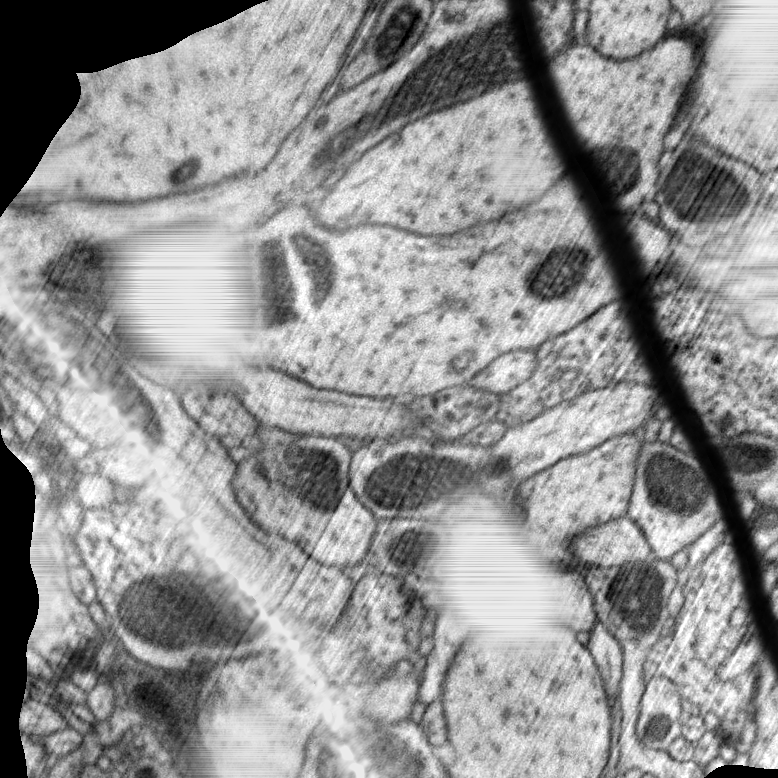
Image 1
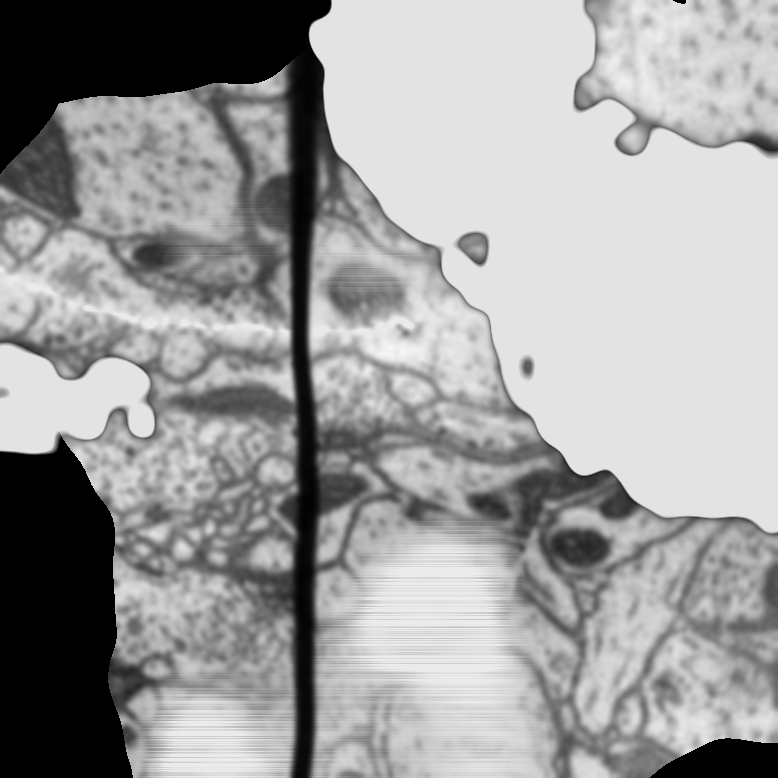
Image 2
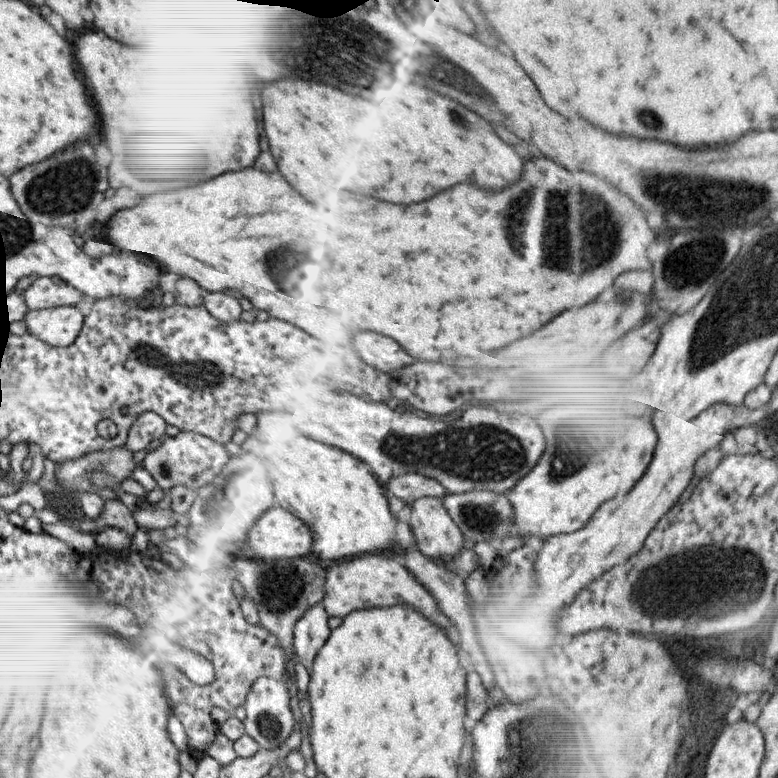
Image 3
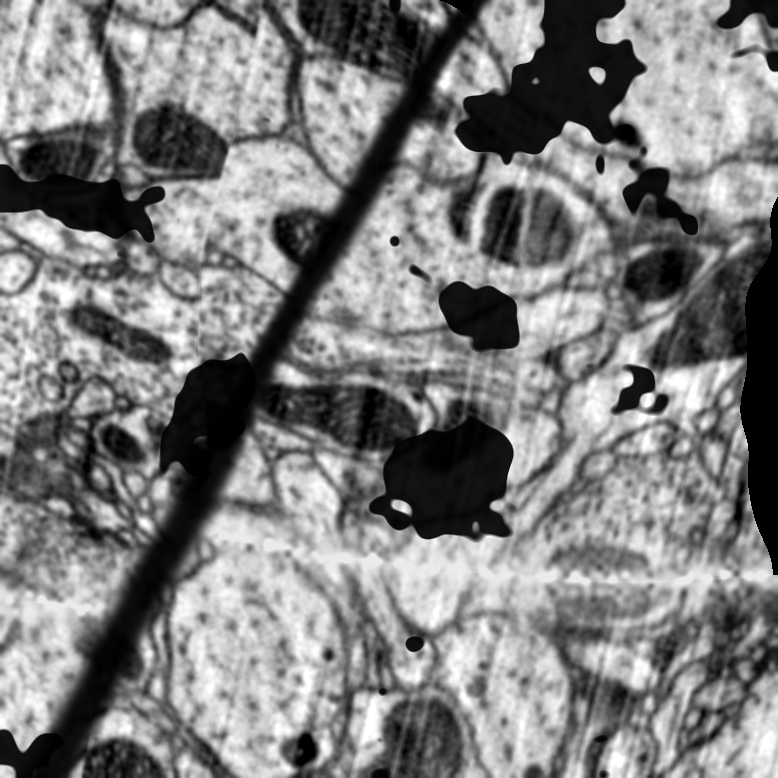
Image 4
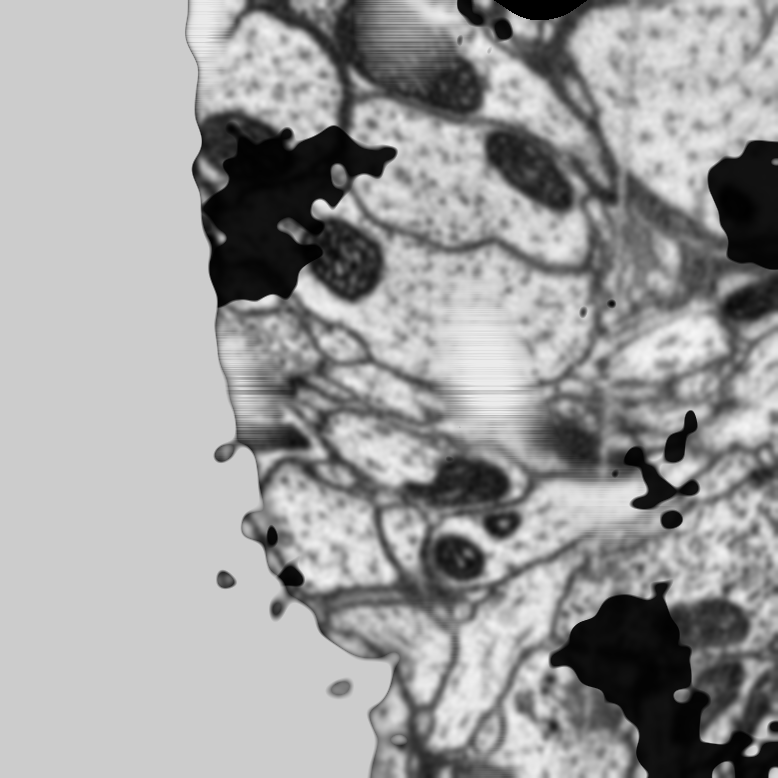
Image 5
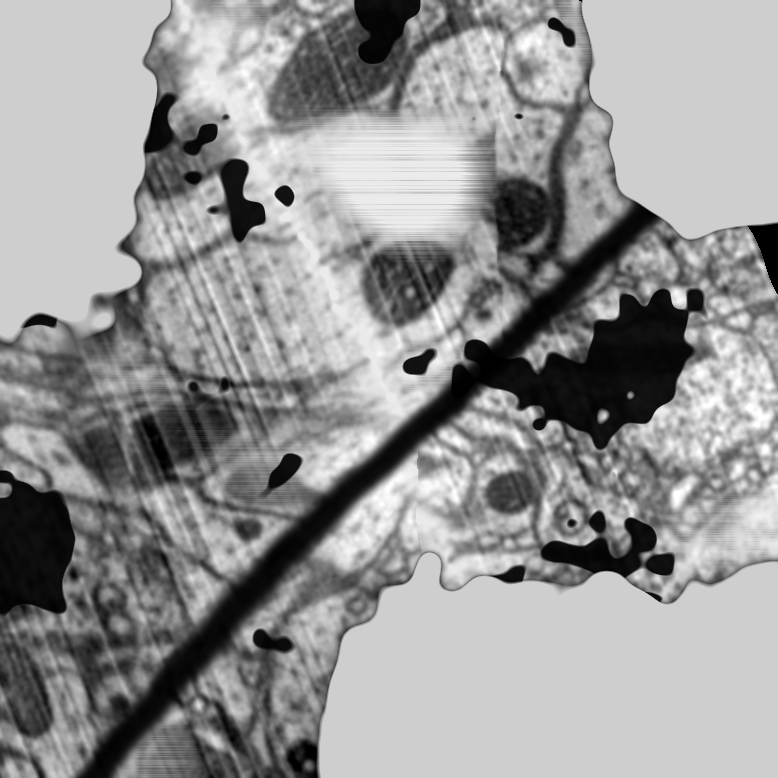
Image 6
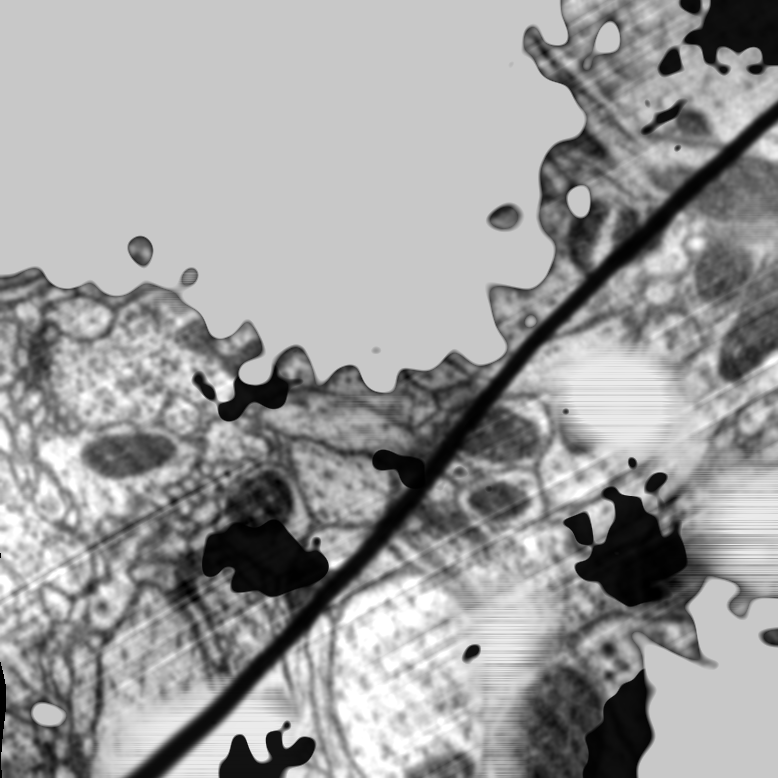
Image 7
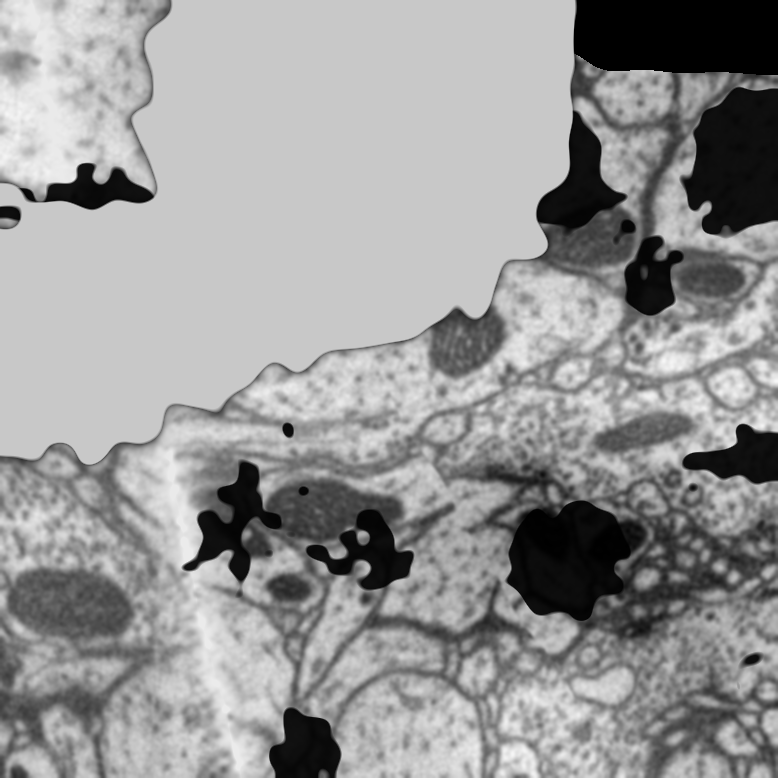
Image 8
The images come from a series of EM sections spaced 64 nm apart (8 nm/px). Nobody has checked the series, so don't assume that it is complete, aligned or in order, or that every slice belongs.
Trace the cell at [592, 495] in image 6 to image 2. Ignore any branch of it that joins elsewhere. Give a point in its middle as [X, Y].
[274, 556]

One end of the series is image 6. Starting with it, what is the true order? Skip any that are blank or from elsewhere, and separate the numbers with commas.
6, 5, 2, 8, 4, 3, 1, 7

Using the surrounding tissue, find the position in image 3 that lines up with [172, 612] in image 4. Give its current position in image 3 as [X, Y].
[308, 678]

